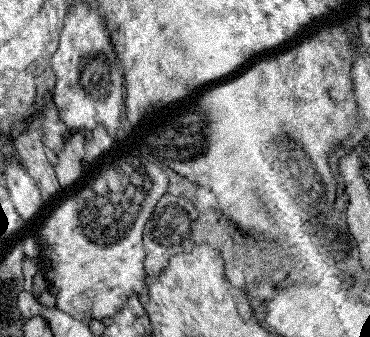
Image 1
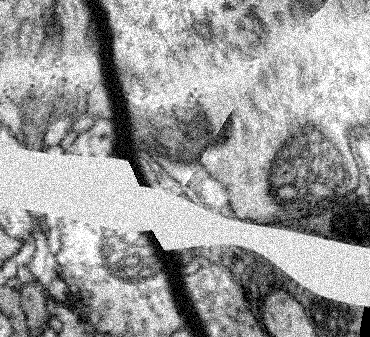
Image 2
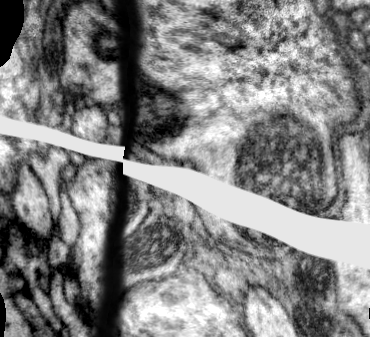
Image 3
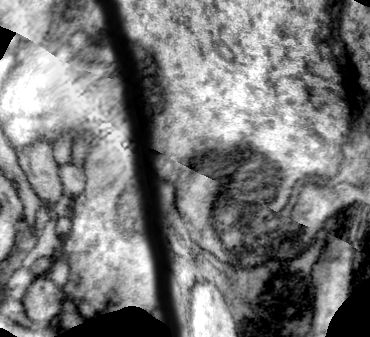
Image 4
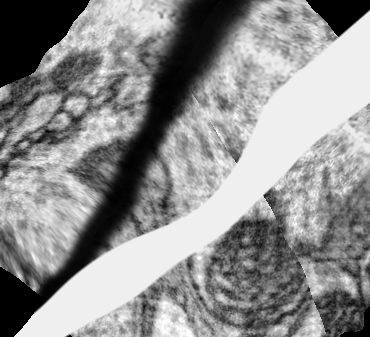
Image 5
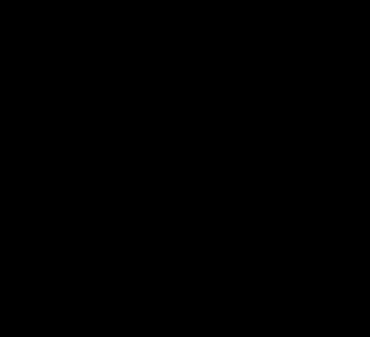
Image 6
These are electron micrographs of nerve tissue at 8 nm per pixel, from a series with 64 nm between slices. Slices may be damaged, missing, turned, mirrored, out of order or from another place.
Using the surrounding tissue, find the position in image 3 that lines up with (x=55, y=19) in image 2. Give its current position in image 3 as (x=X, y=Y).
(x=51, y=27)

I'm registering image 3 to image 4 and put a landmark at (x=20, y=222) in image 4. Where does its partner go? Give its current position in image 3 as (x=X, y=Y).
(x=28, y=302)

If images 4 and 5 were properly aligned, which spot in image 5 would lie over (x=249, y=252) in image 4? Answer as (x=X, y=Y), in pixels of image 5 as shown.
(x=231, y=322)

